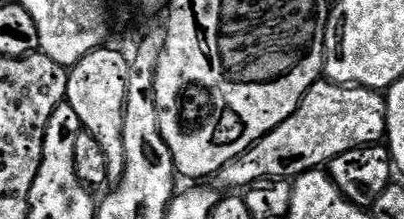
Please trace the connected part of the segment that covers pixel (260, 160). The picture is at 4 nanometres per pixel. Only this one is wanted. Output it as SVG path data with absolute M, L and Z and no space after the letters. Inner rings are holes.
M320 79L280 127L225 165L216 174L216 181L223 190L242 191L258 181L293 179L301 173L329 166L333 157L344 155L344 151L379 144L385 136L386 98L379 90L362 89L358 85L335 85L333 81Z

